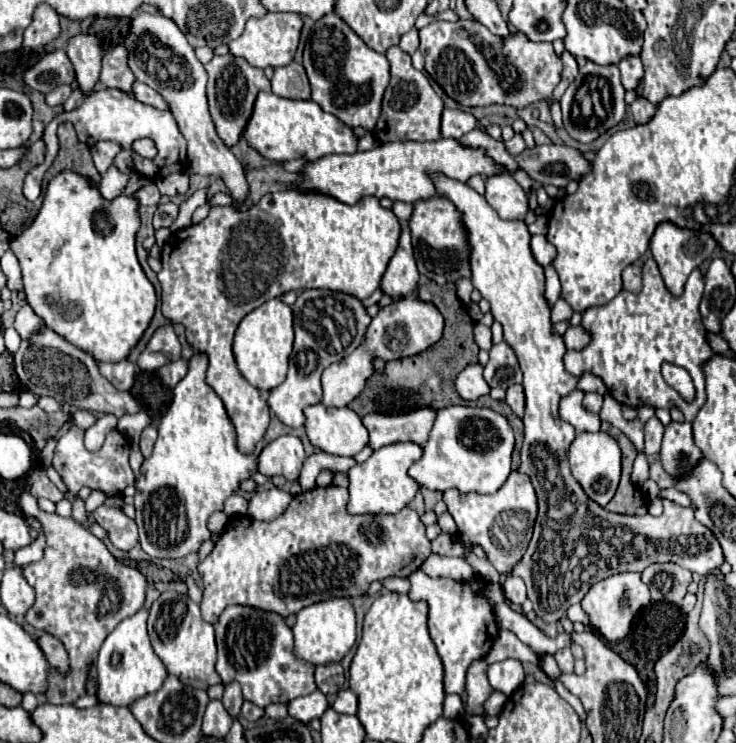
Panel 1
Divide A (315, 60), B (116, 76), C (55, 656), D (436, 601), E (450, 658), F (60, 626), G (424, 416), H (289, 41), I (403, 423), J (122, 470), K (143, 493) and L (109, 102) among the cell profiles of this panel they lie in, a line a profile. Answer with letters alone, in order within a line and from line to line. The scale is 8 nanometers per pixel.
A
B
C
D E
F
G I
H
J
K
L

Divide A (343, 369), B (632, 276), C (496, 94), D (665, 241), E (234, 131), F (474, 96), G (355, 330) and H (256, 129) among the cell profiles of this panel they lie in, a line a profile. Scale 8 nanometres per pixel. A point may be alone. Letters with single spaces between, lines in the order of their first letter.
A
B
C F
D
E
G
H

